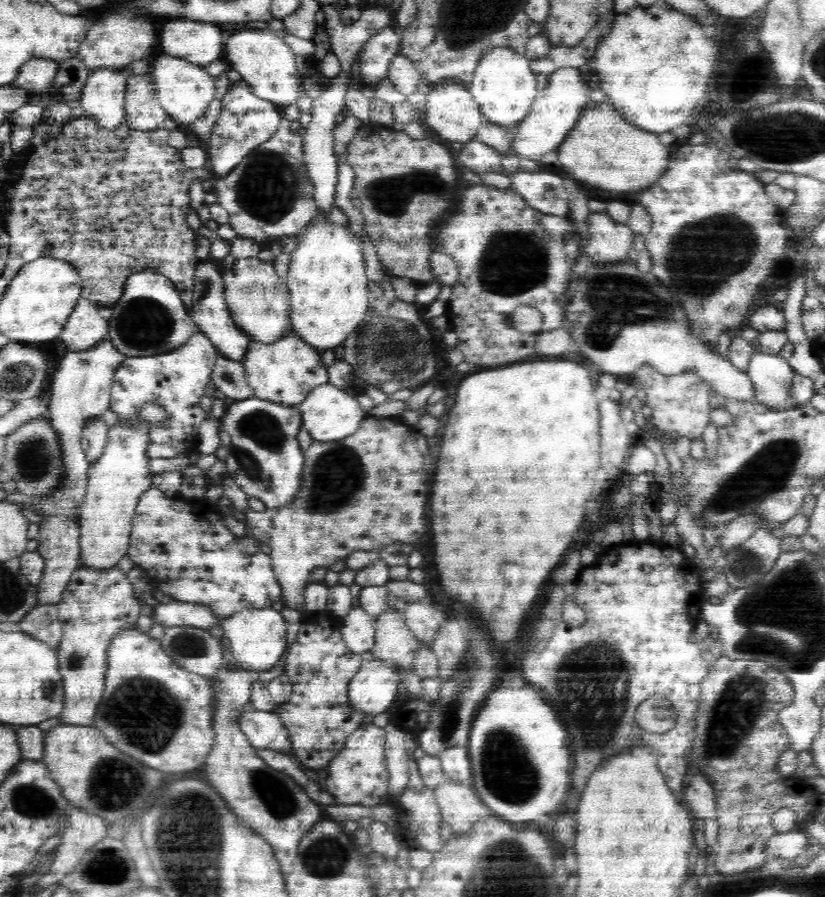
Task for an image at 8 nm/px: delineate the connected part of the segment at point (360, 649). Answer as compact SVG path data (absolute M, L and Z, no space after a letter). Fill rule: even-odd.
M362 607L353 608L345 617L341 618L339 628L350 651L362 655L374 648L374 621L375 618Z

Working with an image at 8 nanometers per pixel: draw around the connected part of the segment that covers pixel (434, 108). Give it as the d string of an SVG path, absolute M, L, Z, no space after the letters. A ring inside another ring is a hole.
M452 79L435 83L431 89L432 91L426 95L426 107L419 119L426 121L426 124L438 133L443 142L450 140L450 142L465 143L472 140L486 120L469 89Z

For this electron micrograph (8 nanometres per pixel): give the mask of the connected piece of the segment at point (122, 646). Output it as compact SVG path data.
M136 624L132 628L122 628L122 632L118 632L118 636L114 636L114 640L110 643L110 649L107 653L108 664L105 689L94 717L93 727L102 732L108 742L116 746L118 750L145 764L148 768L153 768L160 772L188 772L188 770L198 769L199 766L204 764L206 756L209 755L215 735L213 731L213 704L218 702L218 700L215 700L213 680L210 680L208 676L200 676L199 674L188 672L185 668L174 664L174 661L164 653L161 641L156 638L150 638L147 632L140 631Z

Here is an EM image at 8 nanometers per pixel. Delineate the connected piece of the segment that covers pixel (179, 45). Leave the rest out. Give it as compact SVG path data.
M172 20L164 26L160 26L162 32L159 36L159 46L162 52L170 54L176 58L192 62L192 64L200 64L201 67L208 67L216 60L223 60L225 54L226 34L222 34L222 30L214 24L206 24L206 22L194 20Z

